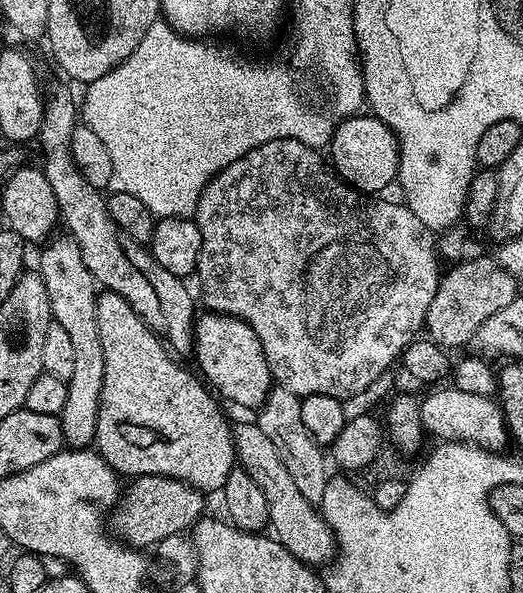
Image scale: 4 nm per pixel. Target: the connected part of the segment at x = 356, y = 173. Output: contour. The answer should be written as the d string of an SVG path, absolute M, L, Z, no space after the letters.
M355 115L342 120L334 129L328 146L328 157L339 177L347 185L367 194L381 194L381 189L392 186L398 180L400 148L398 136L379 117Z

